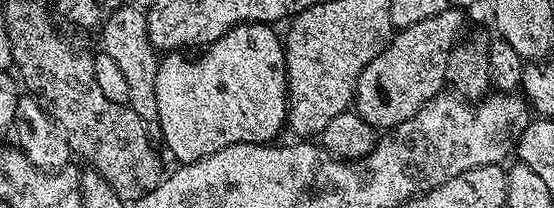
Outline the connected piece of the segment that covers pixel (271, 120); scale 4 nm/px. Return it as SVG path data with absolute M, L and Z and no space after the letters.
M237 24L233 29L228 30L217 42L199 52L195 61L189 61L181 52L167 52L158 62L158 74L156 75L156 107L158 108L157 128L162 128L162 137L170 148L172 156L178 163L191 163L199 161L201 157L212 155L229 145L260 145L270 143L274 137L286 125L286 110L288 108L288 78L286 75L286 51L281 36L273 33L274 30L269 24Z

